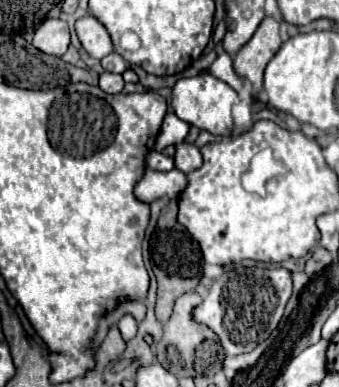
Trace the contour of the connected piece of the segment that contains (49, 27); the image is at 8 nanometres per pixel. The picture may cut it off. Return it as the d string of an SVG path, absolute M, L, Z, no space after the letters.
M48 18L40 24L40 28L34 34L32 44L44 52L44 54L52 54L52 56L62 56L68 46L70 46L70 32L68 32L68 24L60 18Z

